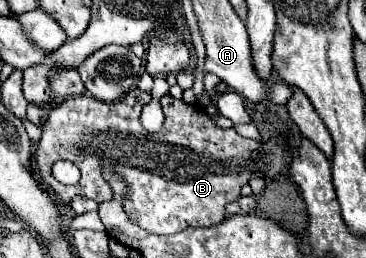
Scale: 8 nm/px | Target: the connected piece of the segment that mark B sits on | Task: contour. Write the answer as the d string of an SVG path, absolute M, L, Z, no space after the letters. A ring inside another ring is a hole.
M131 89L123 99L115 103L103 103L97 99L91 99L87 95L71 97L63 101L61 105L53 107L49 111L47 121L43 123L43 137L41 143L37 143L37 165L41 179L47 179L47 185L51 185L51 191L61 199L63 203L69 203L75 195L83 195L93 199L95 203L109 201L113 197L111 187L107 187L101 167L111 167L119 175L123 175L129 183L127 191L127 215L131 221L139 223L143 229L151 233L171 235L177 231L183 231L187 227L211 227L225 219L225 205L239 199L239 189L253 177L259 175L263 179L271 179L279 175L285 167L285 149L279 141L271 139L267 143L253 141L247 137L241 137L235 129L221 129L217 127L199 105L183 103L181 99L175 99L173 95L161 97L161 107L165 113L165 125L159 133L147 133L141 123L141 107L151 101L149 93L143 93L141 89ZM65 159L73 161L81 169L81 181L75 183L75 187L61 185L53 173L51 167L55 161Z

